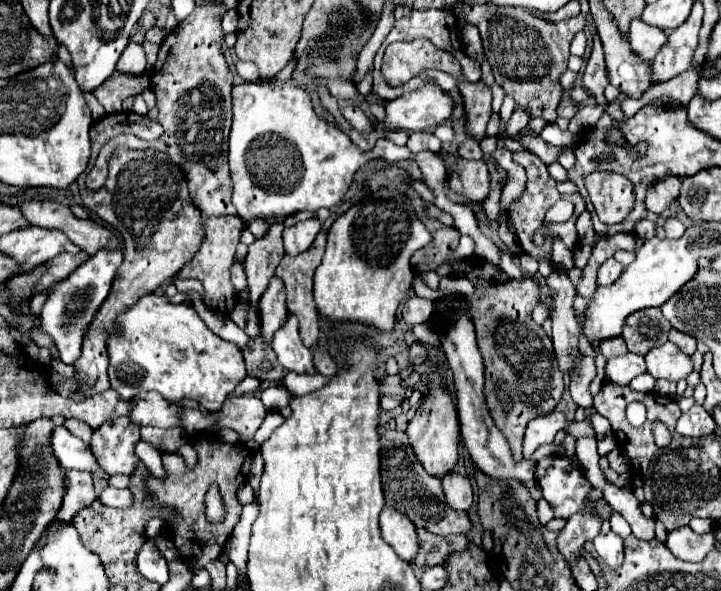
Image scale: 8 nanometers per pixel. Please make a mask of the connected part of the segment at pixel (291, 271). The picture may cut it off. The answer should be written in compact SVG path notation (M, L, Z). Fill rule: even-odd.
M319 232L315 242L313 242L313 246L305 254L285 256L281 260L281 264L277 266L277 272L275 272L275 276L279 276L285 282L287 306L289 306L289 312L295 314L299 318L299 322L301 322L301 338L303 338L307 348L311 348L311 344L319 336L319 314L315 312L315 300L313 300L313 274L315 274L317 266L321 264L323 252L325 252L325 232Z

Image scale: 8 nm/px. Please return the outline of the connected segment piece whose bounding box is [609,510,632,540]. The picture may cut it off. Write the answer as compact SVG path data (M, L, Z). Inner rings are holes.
M613 510L613 512L611 512L609 522L611 530L613 530L613 532L617 532L623 540L632 534L631 528L629 528L629 524L627 524L627 520L625 520L619 512L615 512L615 510Z

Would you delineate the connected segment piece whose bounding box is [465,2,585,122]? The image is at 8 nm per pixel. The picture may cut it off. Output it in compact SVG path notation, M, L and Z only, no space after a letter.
M491 2L469 6L467 22L475 24L481 32L483 50L491 64L497 84L515 98L517 106L525 106L531 116L541 116L547 122L555 122L555 108L561 100L559 76L567 70L569 44L573 36L585 28L585 18L573 16L561 22L549 22L533 16L521 6L495 6Z

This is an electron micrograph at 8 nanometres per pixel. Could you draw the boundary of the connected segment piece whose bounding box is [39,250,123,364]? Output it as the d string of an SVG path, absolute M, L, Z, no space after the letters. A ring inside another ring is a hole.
M101 250L101 254L91 256L85 264L81 264L71 276L61 280L47 296L41 310L39 328L53 338L53 344L59 350L59 358L65 364L73 364L81 354L81 340L85 330L91 326L97 310L107 298L113 282L113 274L117 266L121 266L123 252L121 250Z

